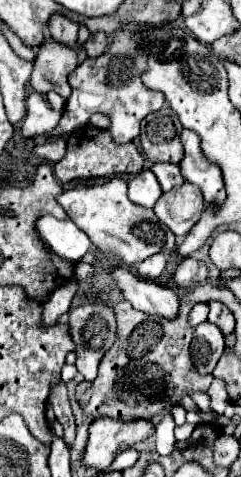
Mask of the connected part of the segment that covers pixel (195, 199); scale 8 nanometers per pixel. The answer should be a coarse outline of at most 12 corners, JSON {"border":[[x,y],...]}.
{"border":[[183,183],[163,193],[153,211],[185,237],[205,209],[201,189]]}

